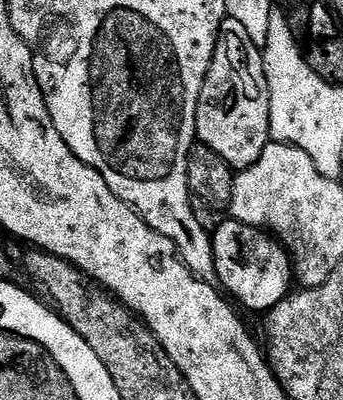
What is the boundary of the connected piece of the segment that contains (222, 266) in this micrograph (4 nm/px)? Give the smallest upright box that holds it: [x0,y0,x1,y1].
[211,217,290,313]

